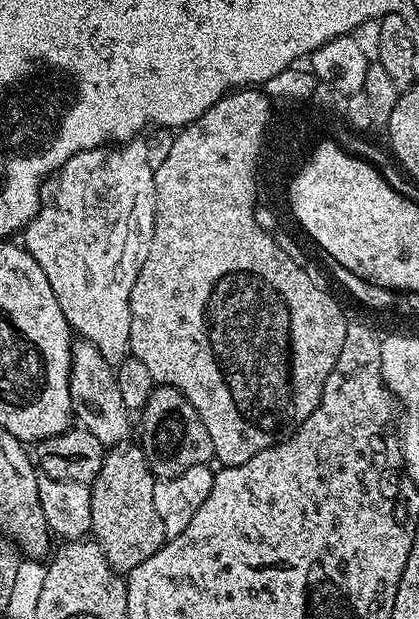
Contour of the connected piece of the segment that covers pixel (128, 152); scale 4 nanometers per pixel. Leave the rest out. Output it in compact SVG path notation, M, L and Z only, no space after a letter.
M128 141L122 145L108 145L105 147L94 147L88 151L77 153L69 157L66 165L59 168L54 176L55 188L51 196L46 196L45 202L40 206L39 212L28 221L27 226L21 232L22 246L41 265L41 273L49 277L49 285L53 285L53 293L57 293L57 305L61 305L61 313L65 313L65 321L74 331L76 336L93 341L97 350L105 361L112 365L118 365L120 361L127 358L131 350L129 341L129 325L131 324L131 294L133 293L133 281L137 281L137 273L149 253L149 245L153 241L153 229L155 228L155 172L153 163L147 160L147 151L139 144L139 141Z

